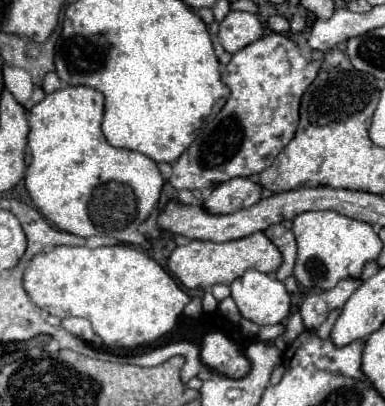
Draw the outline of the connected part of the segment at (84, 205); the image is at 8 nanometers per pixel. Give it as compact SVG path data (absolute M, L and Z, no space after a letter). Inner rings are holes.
M63 86L61 90L45 96L39 104L35 104L31 110L29 110L29 135L28 135L28 149L31 151L32 160L31 164L27 166L27 172L25 172L25 188L33 200L33 204L39 208L39 212L49 220L53 222L59 230L63 232L69 232L69 234L75 234L75 236L81 236L81 238L87 238L87 236L109 236L121 244L139 244L139 247L145 251L152 249L151 244L147 238L139 232L139 226L151 216L155 204L159 202L159 194L161 194L163 188L163 178L157 163L153 162L151 158L147 158L145 154L141 152L133 152L133 150L123 150L123 148L115 148L111 146L103 132L101 132L101 120L103 120L103 94L97 92L95 88L89 88L89 86Z

